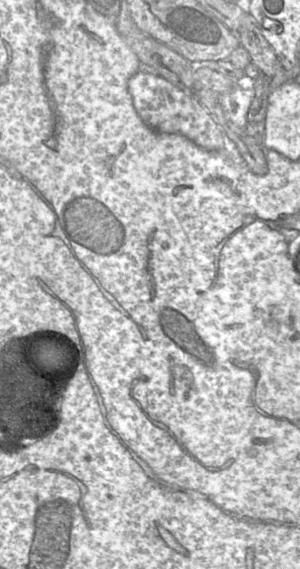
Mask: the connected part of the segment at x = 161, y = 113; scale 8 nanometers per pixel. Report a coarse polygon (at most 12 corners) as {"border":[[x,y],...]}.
{"border":[[140,70],[127,91],[152,131],[224,151],[225,132],[193,93]]}

